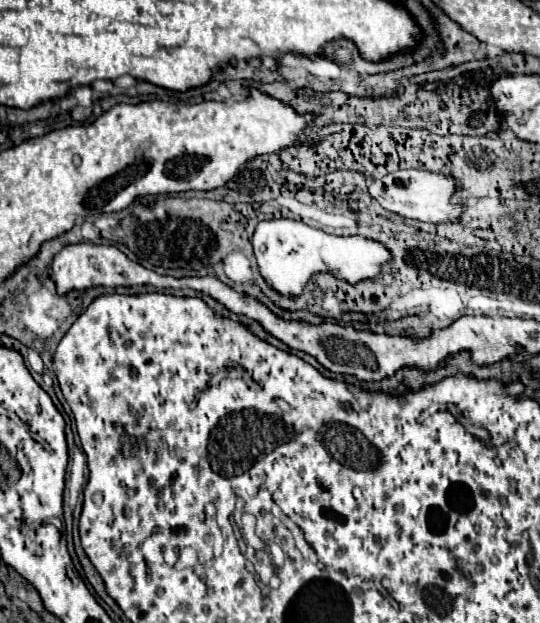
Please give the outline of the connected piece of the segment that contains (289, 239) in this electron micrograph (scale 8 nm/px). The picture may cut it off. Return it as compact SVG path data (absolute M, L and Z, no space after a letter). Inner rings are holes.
M266 220L256 226L252 236L254 254L264 280L284 296L298 296L312 274L332 272L336 278L356 284L366 278L376 278L380 266L390 260L390 252L374 240L362 236L332 236L296 220Z

